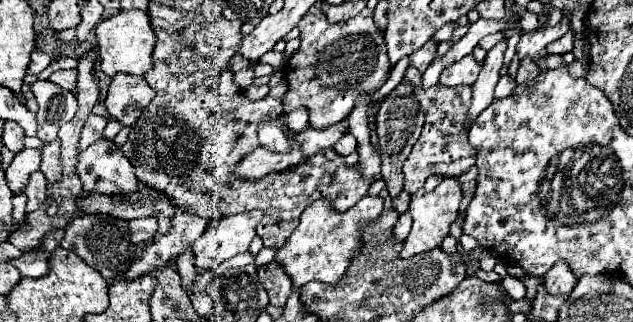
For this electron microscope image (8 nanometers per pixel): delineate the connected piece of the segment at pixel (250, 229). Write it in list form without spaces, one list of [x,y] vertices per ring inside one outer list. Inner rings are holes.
[[[246,211],[238,215],[220,217],[208,223],[200,239],[194,241],[194,265],[200,269],[214,269],[220,263],[246,253],[256,235],[256,223],[264,217],[262,211]]]

